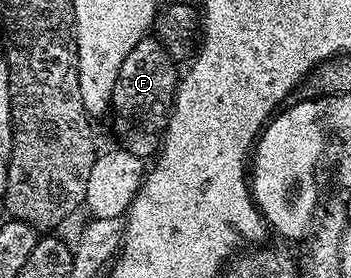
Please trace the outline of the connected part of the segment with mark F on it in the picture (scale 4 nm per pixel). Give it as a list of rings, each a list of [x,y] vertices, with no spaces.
[[[155,39],[142,40],[129,48],[122,67],[118,67],[118,83],[114,83],[110,106],[119,148],[143,159],[151,158],[159,150],[176,91],[178,69],[176,73],[175,64],[168,50]]]

